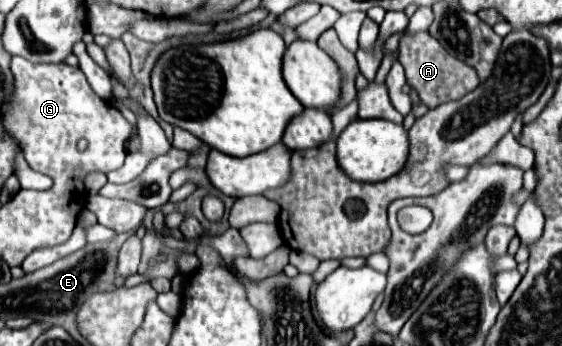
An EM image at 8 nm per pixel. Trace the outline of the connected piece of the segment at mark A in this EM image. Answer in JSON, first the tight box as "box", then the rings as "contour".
{"box":[398,33,480,109],"contour":[[[430,33],[404,35],[402,41],[400,41],[400,57],[398,57],[398,61],[404,65],[408,85],[418,91],[422,103],[428,109],[434,109],[436,105],[442,105],[446,101],[460,99],[468,91],[476,89],[478,83],[480,83],[480,79],[476,75],[476,69],[468,67],[460,59],[452,57]]]}

